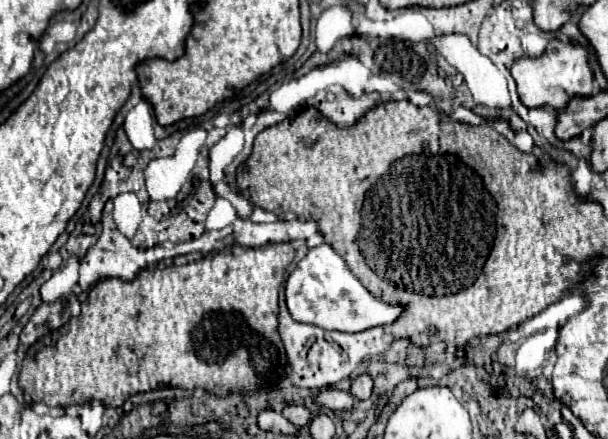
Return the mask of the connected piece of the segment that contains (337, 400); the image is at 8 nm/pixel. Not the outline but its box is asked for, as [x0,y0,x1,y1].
[314,388,354,412]

